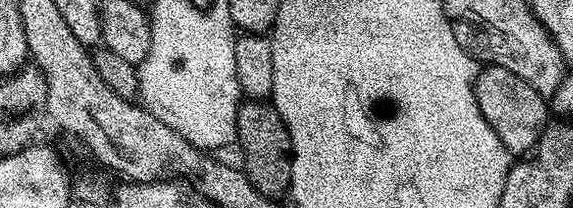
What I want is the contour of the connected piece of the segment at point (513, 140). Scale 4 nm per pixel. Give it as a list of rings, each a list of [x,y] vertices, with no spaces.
[[[489,64],[485,70],[483,67],[477,73],[476,99],[482,116],[486,116],[490,128],[494,128],[494,132],[504,141],[506,149],[516,156],[535,151],[540,133],[550,121],[550,106],[539,92],[526,84],[526,80],[514,76],[514,72],[510,72],[505,66]]]

